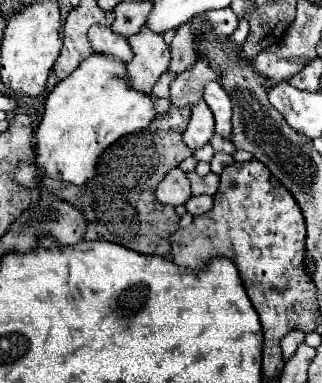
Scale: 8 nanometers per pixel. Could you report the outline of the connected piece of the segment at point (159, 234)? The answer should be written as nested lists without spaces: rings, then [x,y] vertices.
[[[173,107],[171,113],[155,119],[151,129],[125,135],[109,145],[99,157],[95,177],[83,185],[43,177],[43,185],[51,195],[71,203],[87,217],[87,231],[83,235],[85,241],[111,241],[143,255],[171,257],[169,237],[179,229],[179,215],[171,205],[157,203],[155,189],[167,171],[193,153],[183,143],[189,111],[189,107]]]

